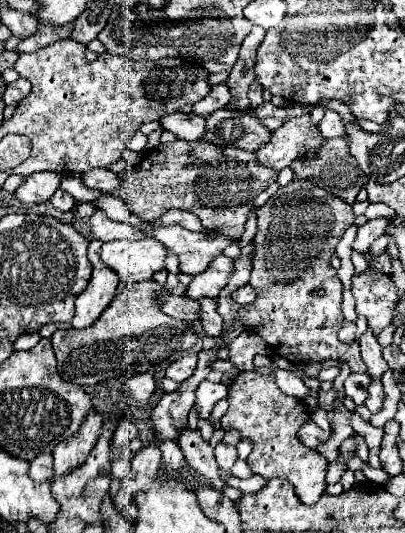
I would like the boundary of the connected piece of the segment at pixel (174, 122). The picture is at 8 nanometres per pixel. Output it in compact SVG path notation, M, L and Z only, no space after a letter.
M173 112L161 118L163 130L175 134L181 140L203 140L205 138L205 118L193 114Z

